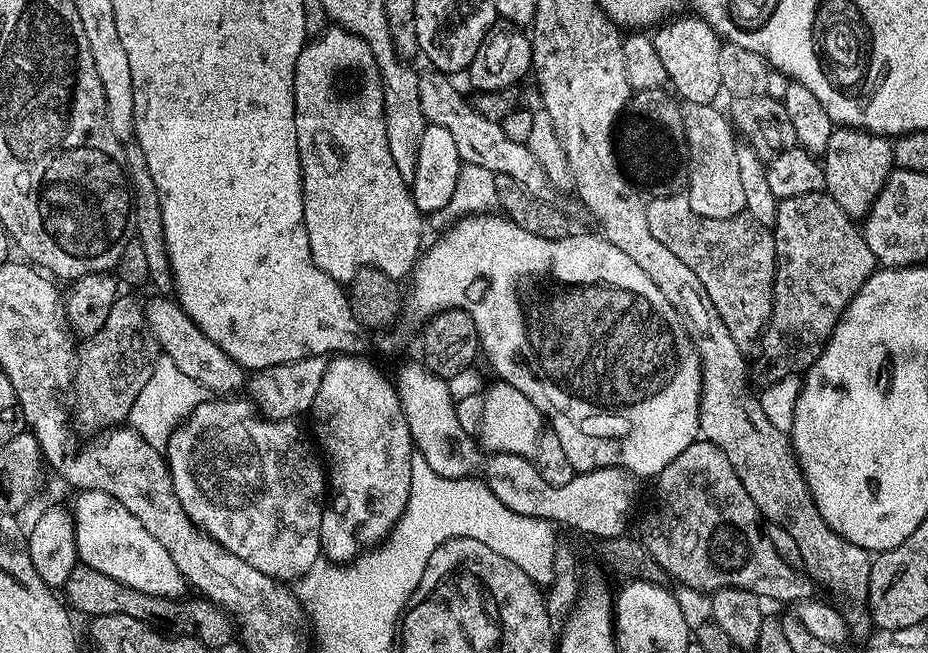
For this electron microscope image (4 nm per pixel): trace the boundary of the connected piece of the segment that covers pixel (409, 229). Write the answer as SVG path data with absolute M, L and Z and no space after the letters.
M339 26L329 27L319 36L309 39L304 45L302 54L298 54L298 62L294 70L294 102L296 103L296 133L298 134L300 173L304 187L304 225L306 226L306 234L310 238L310 250L314 262L326 274L330 274L330 278L338 281L341 286L352 281L364 267L384 271L390 279L395 281L399 281L400 276L407 277L415 268L417 259L422 252L420 239L424 236L425 217L414 202L409 181L404 180L402 174L398 174L398 166L394 166L394 158L390 158L390 146L386 142L382 74L378 70L378 62L370 50L370 46L366 46L366 42L362 38L358 38L354 33L347 32L345 28Z

